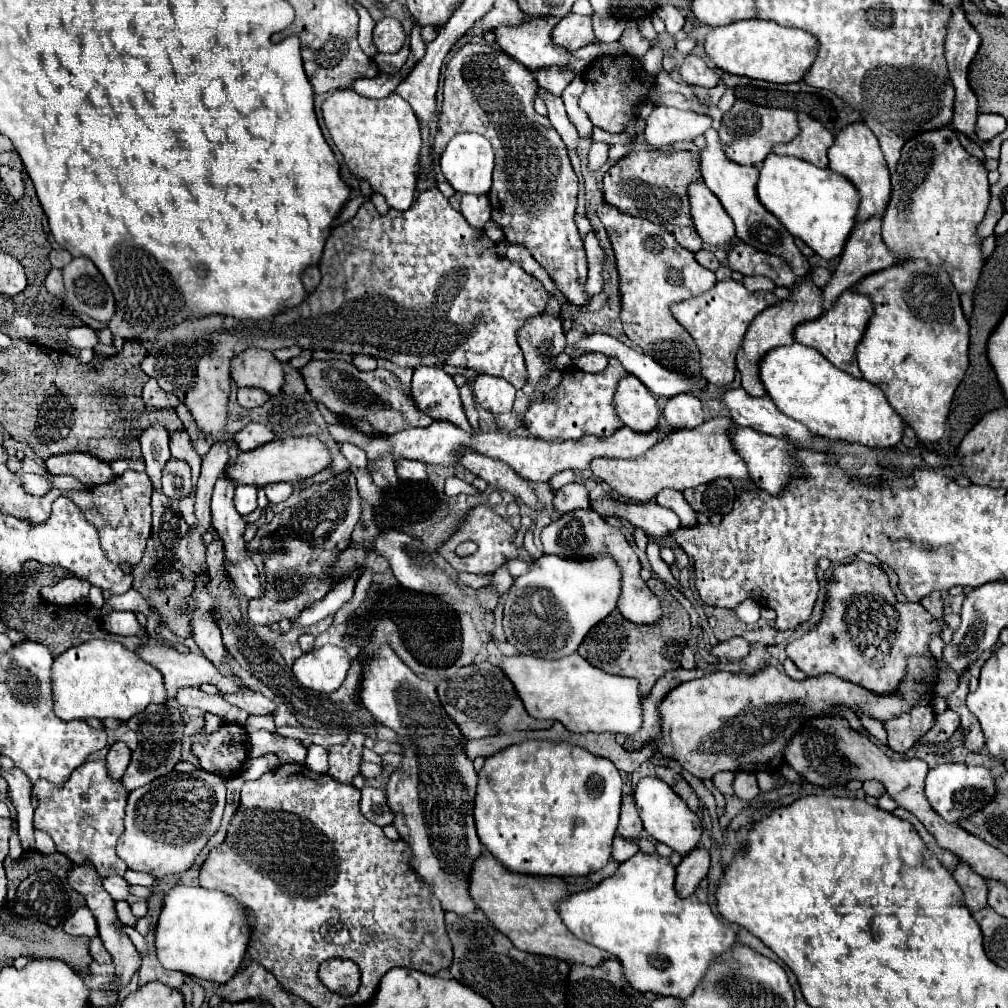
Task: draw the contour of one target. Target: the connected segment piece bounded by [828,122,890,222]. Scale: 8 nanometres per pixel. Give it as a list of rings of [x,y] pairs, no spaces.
[[[854,122],[854,124],[848,124],[844,130],[840,130],[840,134],[836,136],[834,144],[828,150],[828,160],[830,160],[830,168],[846,176],[862,196],[858,218],[856,218],[858,222],[864,222],[870,216],[884,212],[888,204],[888,194],[890,194],[890,174],[888,174],[886,160],[880,150],[878,138],[864,122]]]

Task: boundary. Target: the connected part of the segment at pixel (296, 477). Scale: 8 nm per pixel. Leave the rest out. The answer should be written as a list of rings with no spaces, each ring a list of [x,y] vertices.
[[[280,438],[280,440],[272,440],[260,448],[254,448],[252,452],[240,452],[240,456],[236,458],[236,464],[232,464],[232,468],[228,468],[228,476],[232,476],[232,480],[236,480],[236,484],[250,484],[250,486],[268,486],[268,484],[276,484],[276,482],[302,482],[314,474],[318,474],[320,470],[328,468],[330,464],[330,452],[328,448],[316,440],[316,438]]]

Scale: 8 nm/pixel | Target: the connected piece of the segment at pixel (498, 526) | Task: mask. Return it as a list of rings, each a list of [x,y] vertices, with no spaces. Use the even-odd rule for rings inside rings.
[[[480,504],[472,510],[466,512],[464,516],[464,522],[460,522],[460,526],[452,532],[452,536],[436,550],[440,556],[444,556],[452,566],[454,570],[458,572],[472,572],[472,574],[494,574],[506,560],[512,560],[512,558],[520,558],[524,562],[532,562],[532,556],[524,550],[524,548],[518,548],[514,544],[514,536],[516,536],[516,530],[508,524],[508,520],[504,520],[500,514],[496,514],[492,508]],[[464,540],[474,540],[474,542],[480,542],[480,548],[476,554],[468,556],[468,558],[458,558],[454,554],[454,548],[464,542]]]

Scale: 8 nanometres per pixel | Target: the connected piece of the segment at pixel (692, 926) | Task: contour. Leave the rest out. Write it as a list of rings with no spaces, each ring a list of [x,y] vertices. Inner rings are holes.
[[[636,852],[632,858],[622,862],[612,876],[604,878],[594,888],[574,892],[566,896],[562,902],[558,902],[556,912],[560,914],[566,928],[572,930],[580,940],[614,954],[624,968],[624,978],[640,994],[654,992],[660,996],[674,998],[690,996],[702,980],[702,976],[706,974],[710,962],[714,962],[720,954],[728,952],[728,948],[732,948],[732,944],[736,942],[734,930],[722,924],[712,914],[708,904],[700,902],[694,894],[686,900],[682,900],[676,894],[674,866],[668,858],[662,858],[658,854]]]

